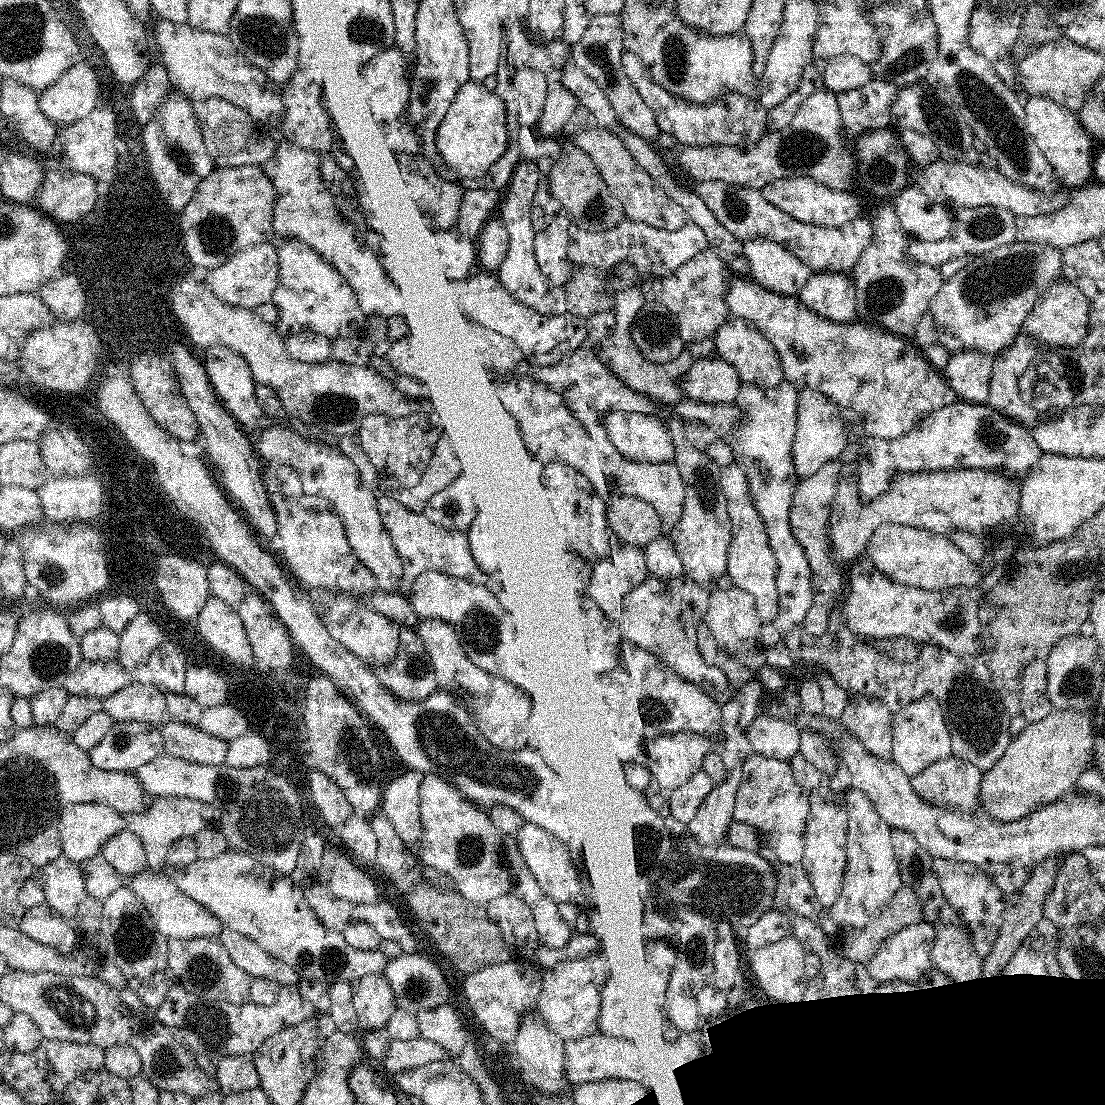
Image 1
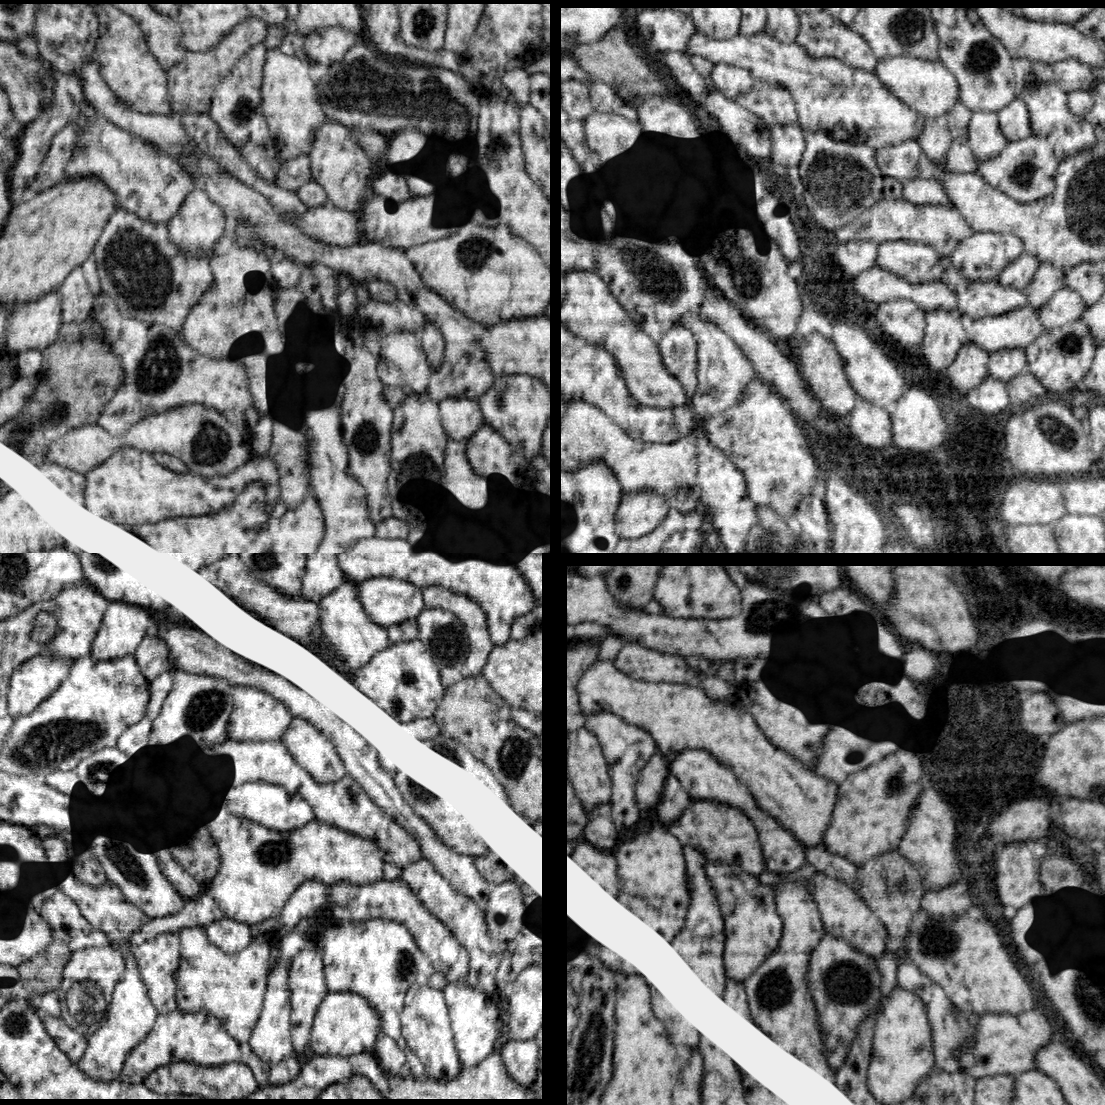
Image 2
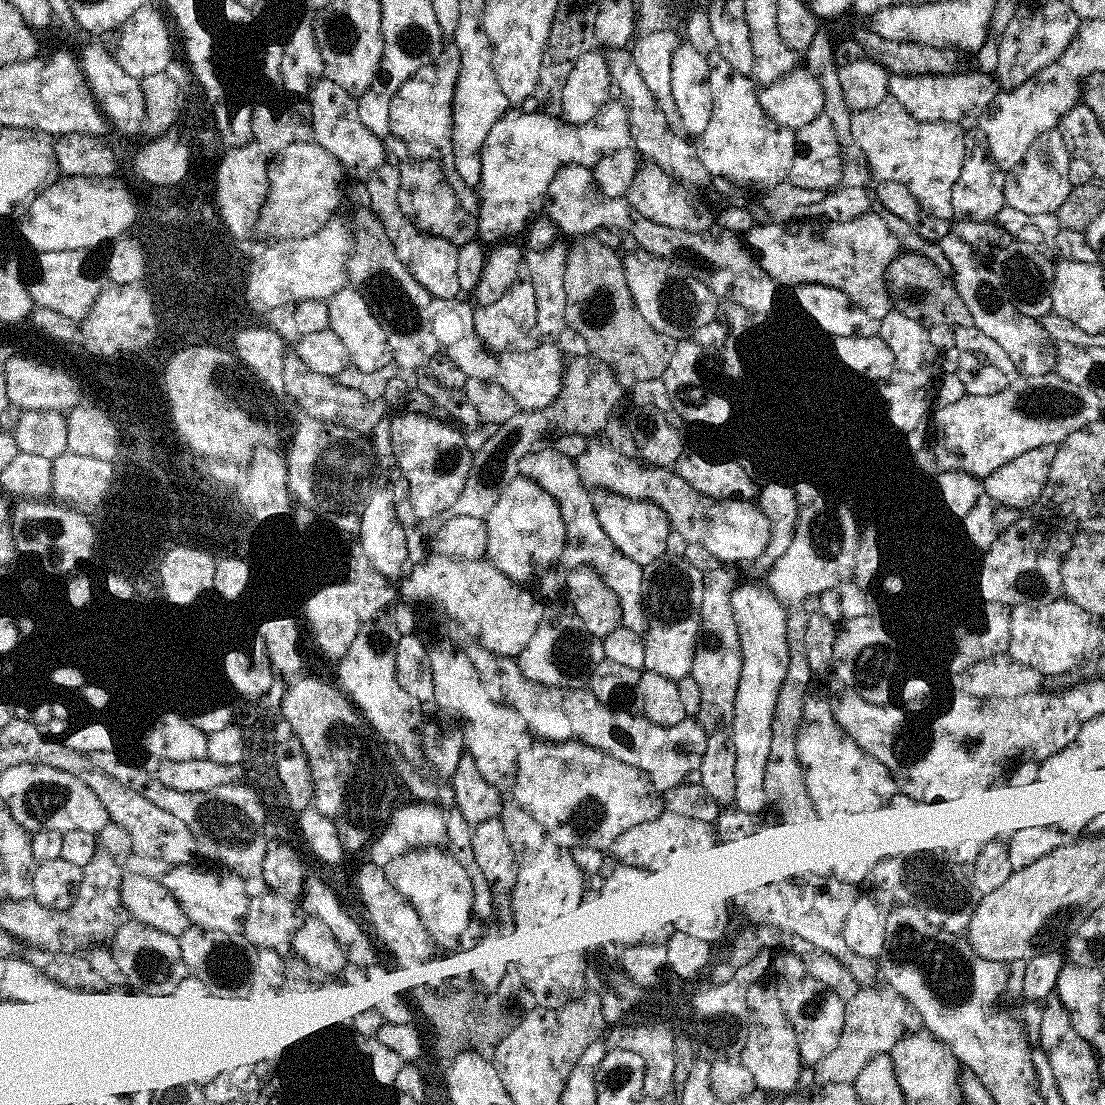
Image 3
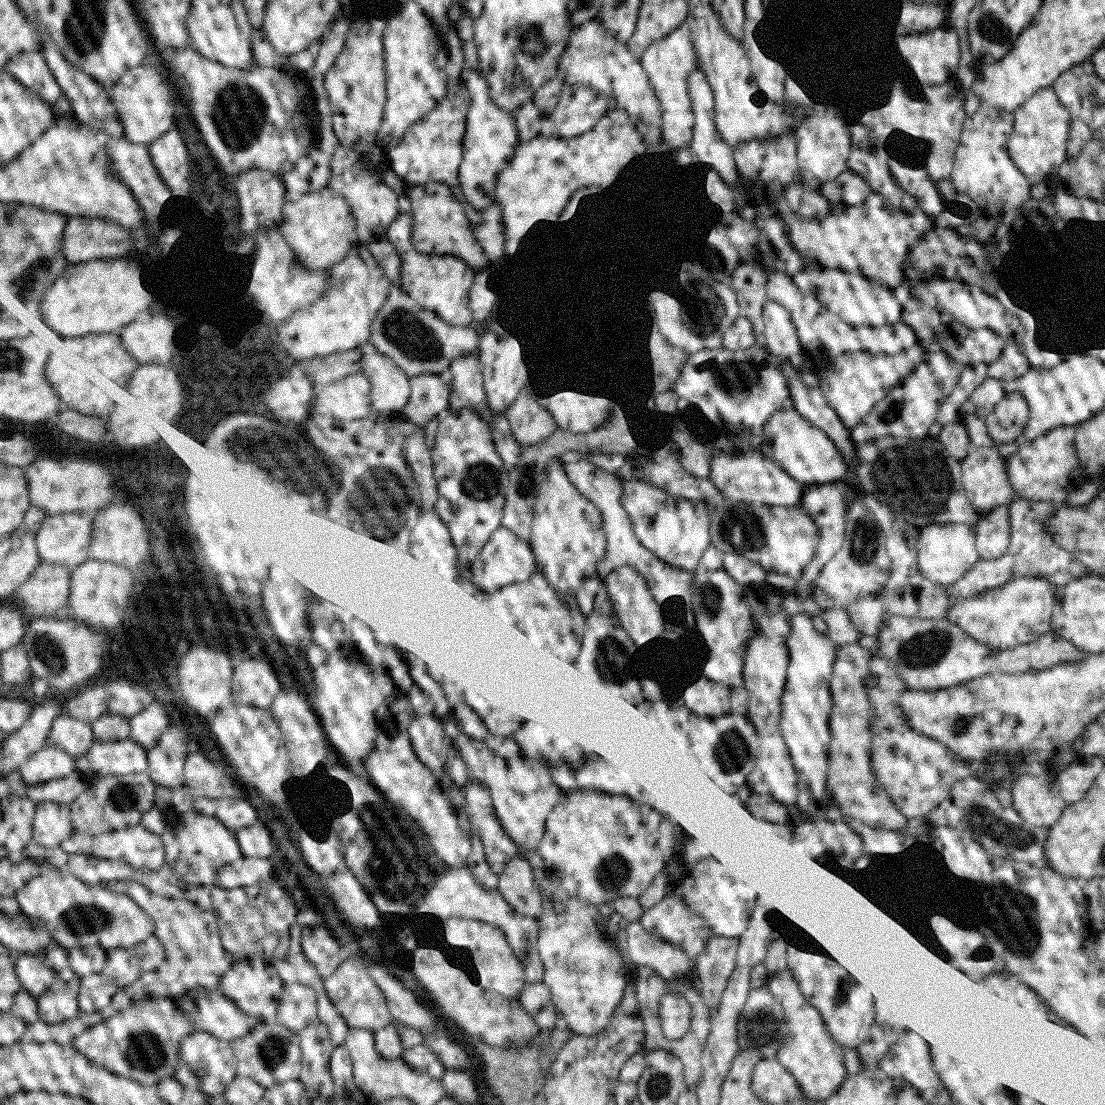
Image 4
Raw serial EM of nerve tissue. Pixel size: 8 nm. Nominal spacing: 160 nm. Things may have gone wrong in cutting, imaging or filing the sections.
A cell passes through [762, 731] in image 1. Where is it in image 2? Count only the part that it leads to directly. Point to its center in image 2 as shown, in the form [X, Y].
[330, 225]

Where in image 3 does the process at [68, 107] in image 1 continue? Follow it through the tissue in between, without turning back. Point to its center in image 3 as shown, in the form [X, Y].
[140, 45]

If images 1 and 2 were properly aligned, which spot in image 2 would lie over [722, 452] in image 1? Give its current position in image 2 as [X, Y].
[403, 527]

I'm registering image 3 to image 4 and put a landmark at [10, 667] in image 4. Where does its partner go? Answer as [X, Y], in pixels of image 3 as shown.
[2, 549]

